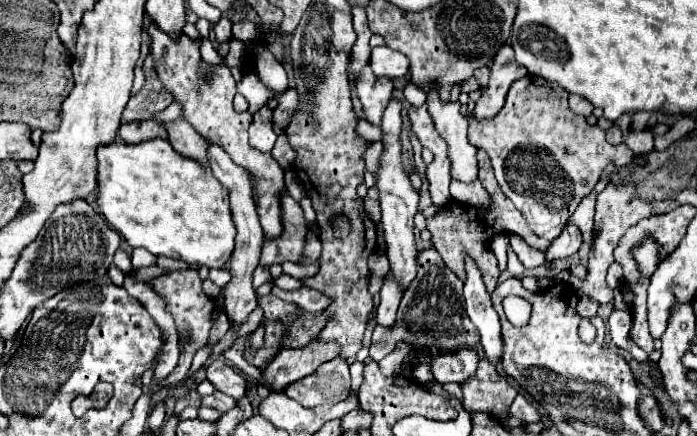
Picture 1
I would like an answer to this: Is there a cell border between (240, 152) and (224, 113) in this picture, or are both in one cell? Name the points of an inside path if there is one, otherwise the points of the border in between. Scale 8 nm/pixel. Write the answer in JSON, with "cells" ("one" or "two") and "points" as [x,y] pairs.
{"cells":"one","points":[[231,133]]}

